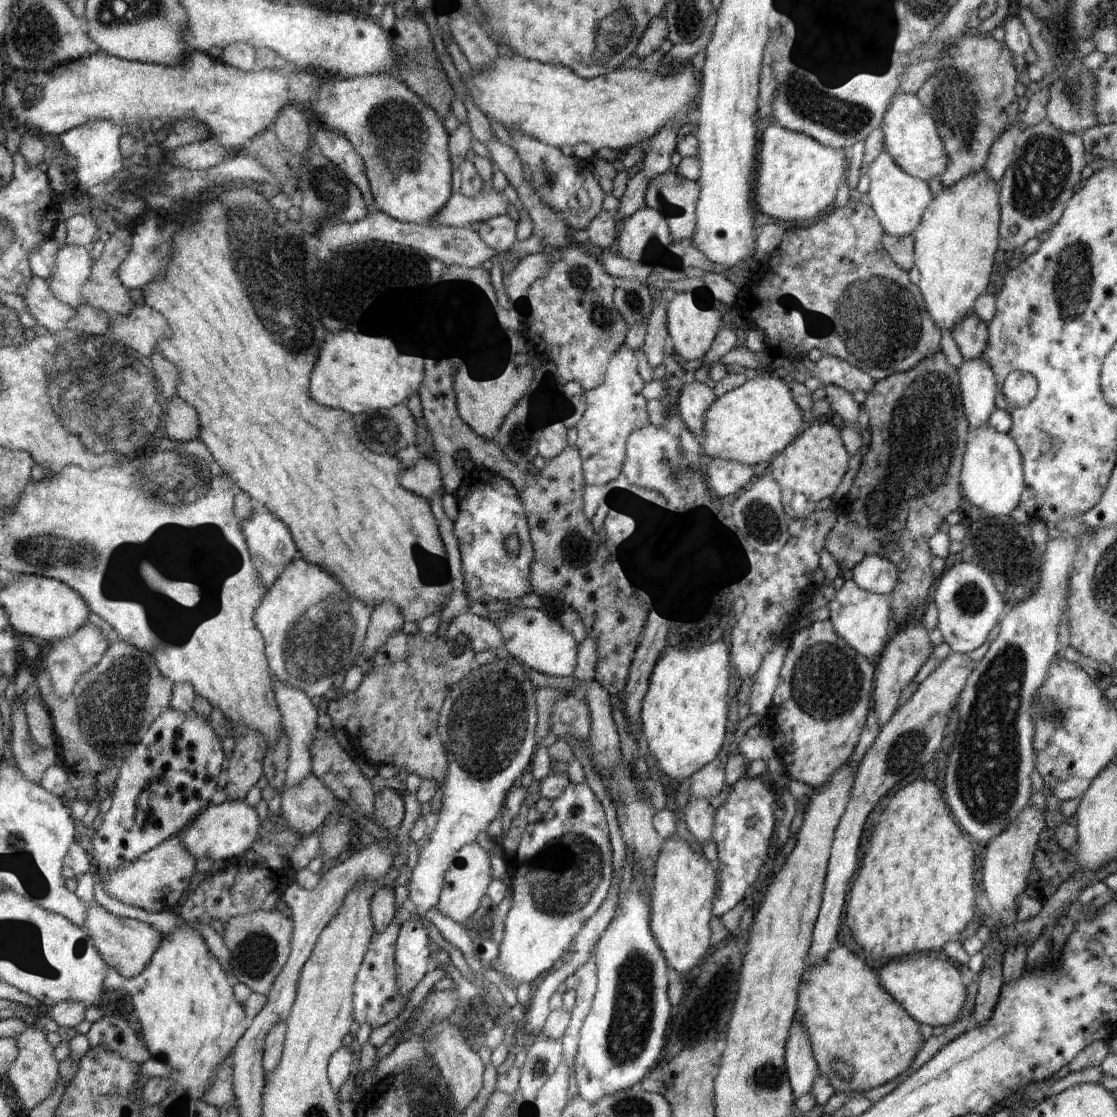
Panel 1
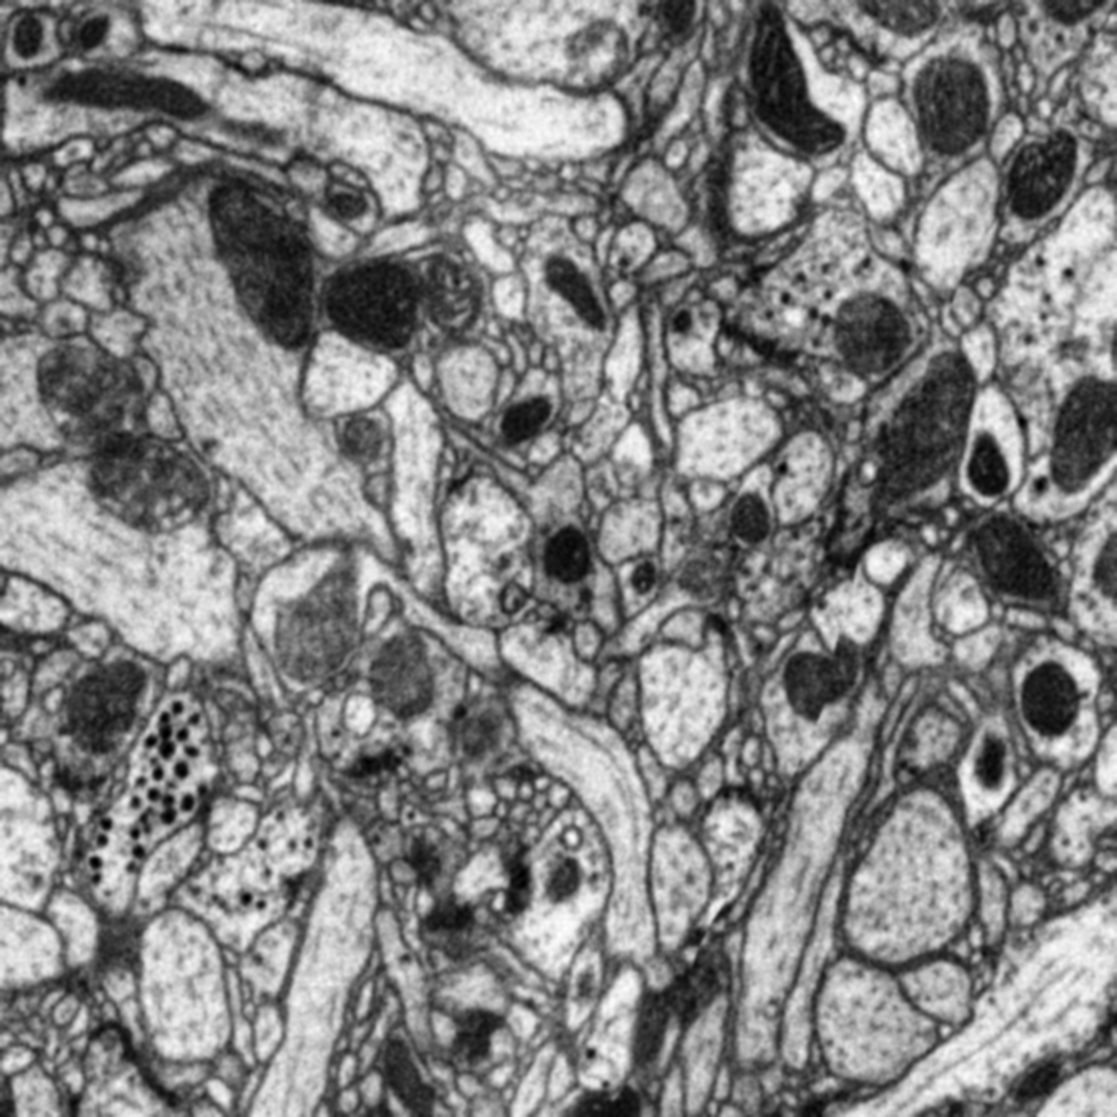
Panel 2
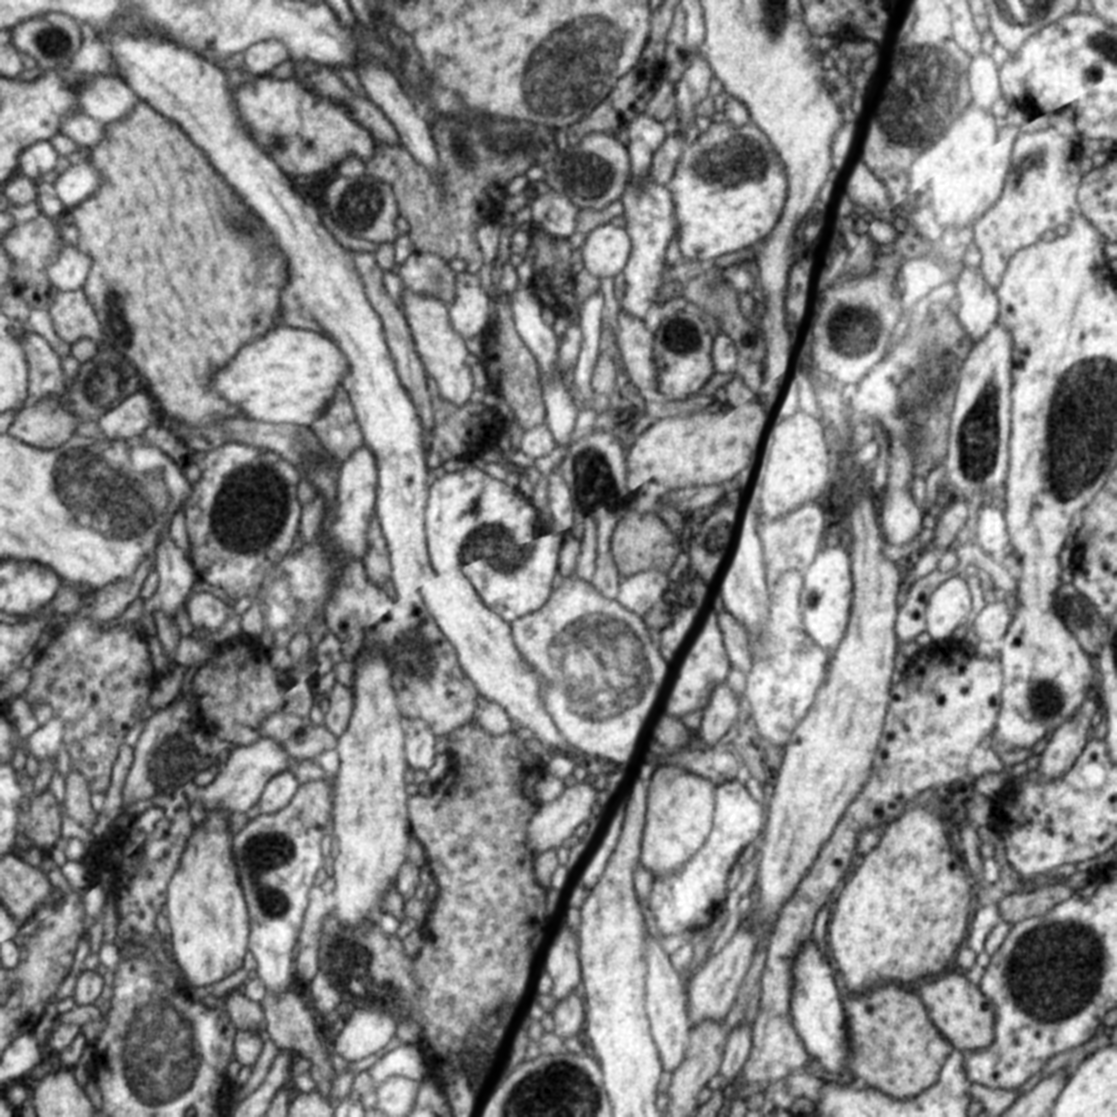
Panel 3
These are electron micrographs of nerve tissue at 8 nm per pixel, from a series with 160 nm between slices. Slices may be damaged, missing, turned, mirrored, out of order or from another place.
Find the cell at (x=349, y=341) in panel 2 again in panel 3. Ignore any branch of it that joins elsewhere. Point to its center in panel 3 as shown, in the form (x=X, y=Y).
(x=290, y=377)

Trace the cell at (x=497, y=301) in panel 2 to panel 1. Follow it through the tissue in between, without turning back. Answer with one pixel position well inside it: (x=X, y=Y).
(x=529, y=269)

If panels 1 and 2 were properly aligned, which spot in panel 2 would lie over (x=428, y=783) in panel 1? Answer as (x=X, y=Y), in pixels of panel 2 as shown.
(x=424, y=792)

